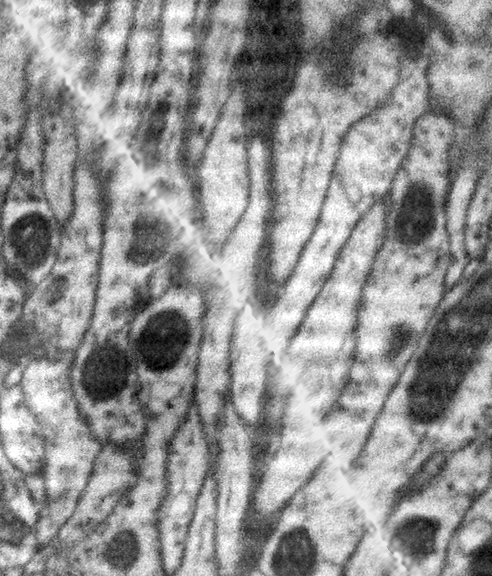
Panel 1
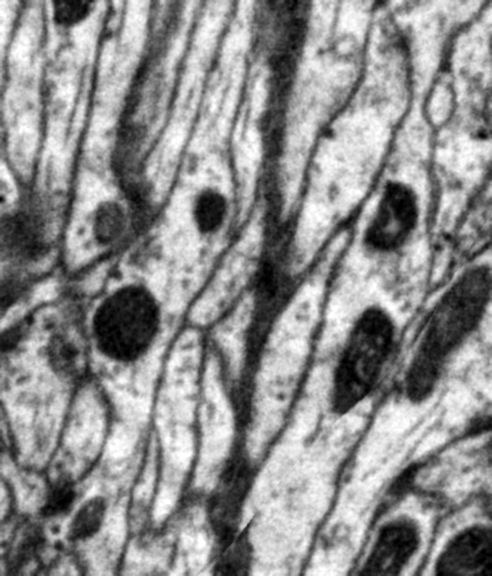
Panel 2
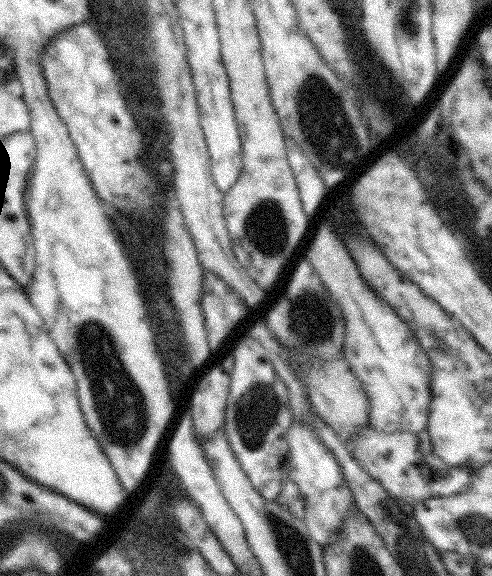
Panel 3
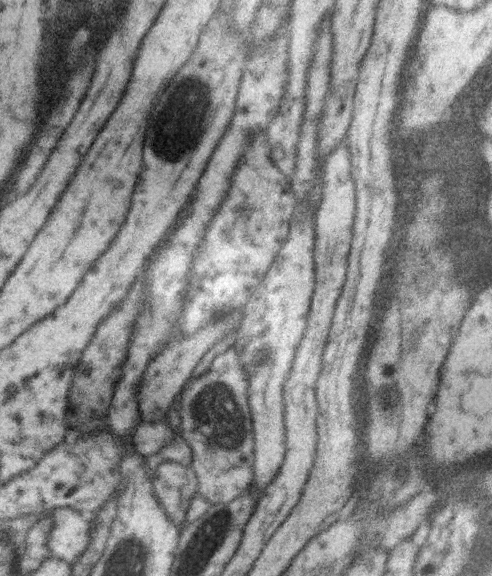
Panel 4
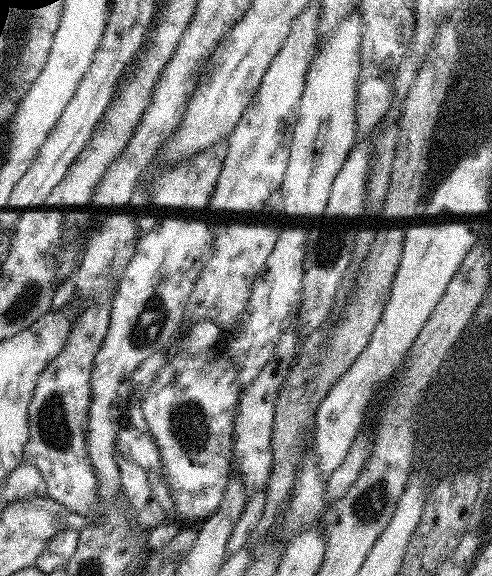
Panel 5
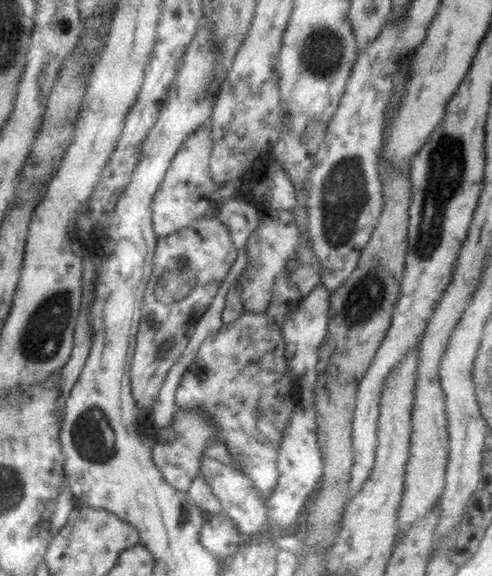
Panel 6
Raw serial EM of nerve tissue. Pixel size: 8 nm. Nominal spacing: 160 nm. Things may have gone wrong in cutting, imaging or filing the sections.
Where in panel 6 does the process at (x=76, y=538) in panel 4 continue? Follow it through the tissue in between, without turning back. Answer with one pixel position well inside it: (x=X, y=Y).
(x=134, y=565)

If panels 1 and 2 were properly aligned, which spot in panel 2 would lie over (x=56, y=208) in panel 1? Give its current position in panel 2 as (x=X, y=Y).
(x=21, y=187)

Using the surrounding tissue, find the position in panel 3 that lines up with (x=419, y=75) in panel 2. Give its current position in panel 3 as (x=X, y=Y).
(x=51, y=80)

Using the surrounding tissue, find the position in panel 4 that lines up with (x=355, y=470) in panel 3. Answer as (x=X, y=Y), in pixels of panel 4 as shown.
(x=128, y=476)

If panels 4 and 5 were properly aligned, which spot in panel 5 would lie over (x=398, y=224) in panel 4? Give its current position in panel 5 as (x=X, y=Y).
(x=383, y=247)

